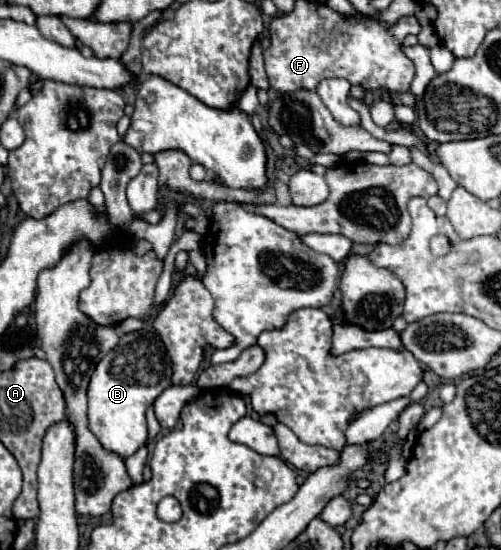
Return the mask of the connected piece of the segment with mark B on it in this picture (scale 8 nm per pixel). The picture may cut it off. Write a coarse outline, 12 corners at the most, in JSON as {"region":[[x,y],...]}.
{"region":[[152,330],[130,332],[88,384],[88,428],[130,458],[172,366]]}

